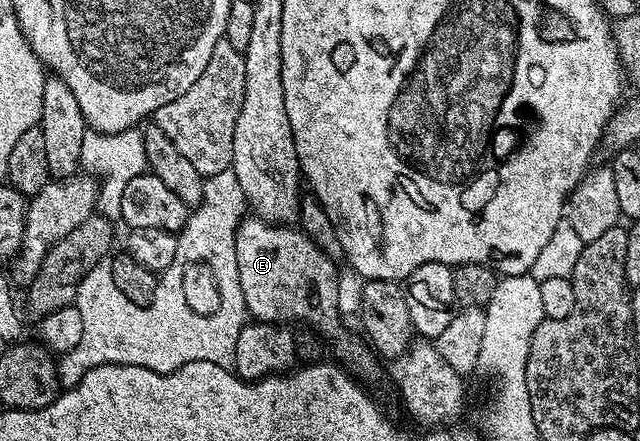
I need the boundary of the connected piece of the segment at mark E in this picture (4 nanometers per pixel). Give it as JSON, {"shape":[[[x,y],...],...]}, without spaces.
{"shape":[[[256,216],[246,217],[237,229],[235,252],[238,254],[239,281],[245,293],[245,308],[256,321],[307,324],[308,329],[316,330],[322,339],[331,343],[332,357],[354,378],[365,384],[376,380],[382,363],[373,347],[360,333],[352,334],[341,327],[338,263],[327,257],[300,228],[264,222]]]}

